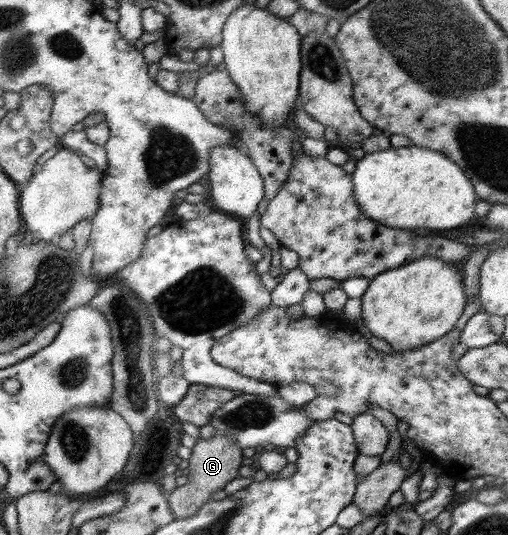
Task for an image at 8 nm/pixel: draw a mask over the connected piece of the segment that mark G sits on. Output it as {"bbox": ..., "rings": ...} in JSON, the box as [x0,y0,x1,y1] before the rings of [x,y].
{"bbox":[167,433,242,519],"rings":[[[216,433],[207,440],[199,438],[192,448],[189,459],[188,482],[176,487],[167,496],[170,510],[175,518],[182,519],[194,516],[202,508],[202,505],[211,499],[212,493],[220,492],[228,482],[239,476],[238,469],[241,467],[242,460],[242,448],[237,445],[237,442],[229,434]]]}

